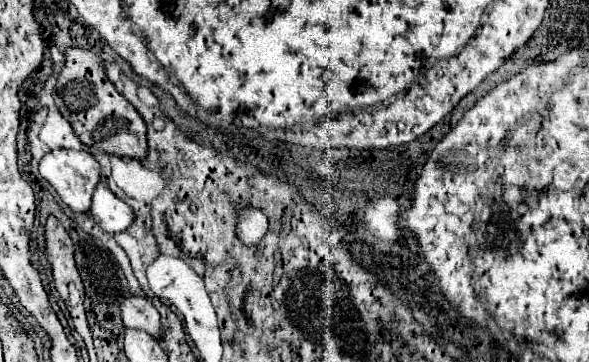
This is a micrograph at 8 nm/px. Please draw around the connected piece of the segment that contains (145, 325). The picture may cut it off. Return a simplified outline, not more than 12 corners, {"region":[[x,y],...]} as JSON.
{"region":[[148,297],[122,303],[122,321],[162,339],[160,313]]}

